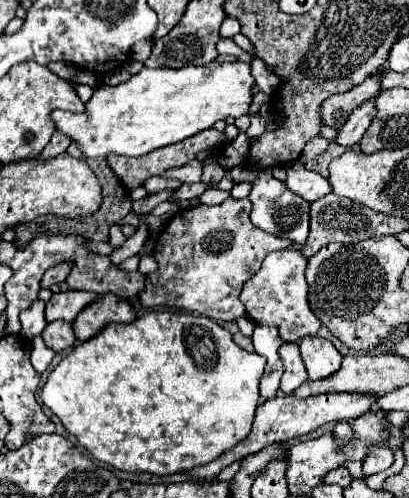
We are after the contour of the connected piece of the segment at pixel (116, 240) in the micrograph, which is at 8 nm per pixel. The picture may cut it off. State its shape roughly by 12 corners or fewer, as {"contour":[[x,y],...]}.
{"contour":[[120,226],[109,229],[109,244],[119,249],[126,240]]}

